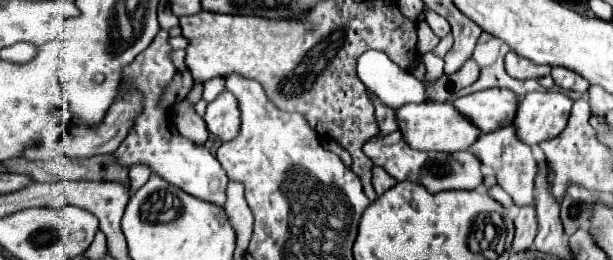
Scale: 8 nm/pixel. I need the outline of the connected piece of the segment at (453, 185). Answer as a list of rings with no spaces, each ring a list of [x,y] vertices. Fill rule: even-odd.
[[[393,132],[387,136],[377,136],[365,142],[363,146],[365,154],[373,160],[373,164],[385,168],[387,174],[391,174],[395,180],[409,180],[415,184],[425,186],[429,192],[441,192],[441,190],[477,190],[483,186],[483,174],[481,174],[481,162],[477,158],[469,162],[461,162],[457,154],[447,152],[421,152],[409,148],[401,132]]]

